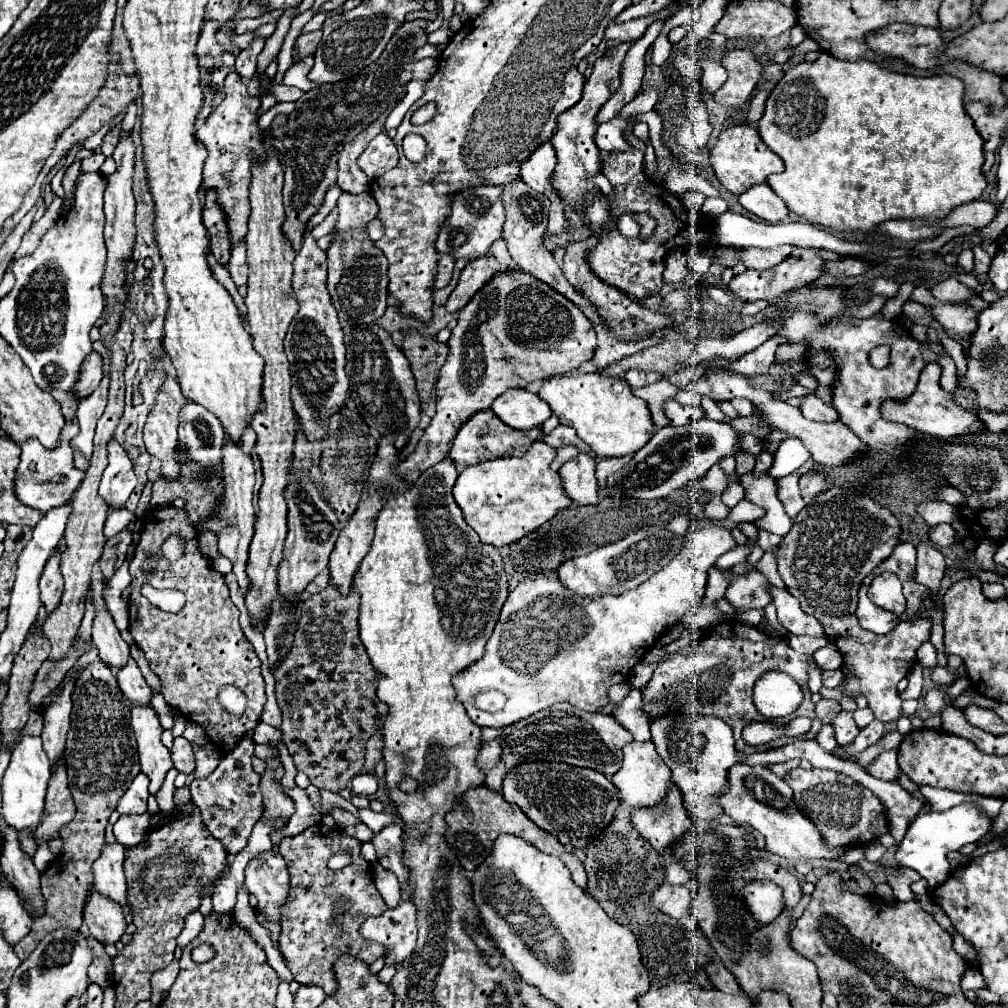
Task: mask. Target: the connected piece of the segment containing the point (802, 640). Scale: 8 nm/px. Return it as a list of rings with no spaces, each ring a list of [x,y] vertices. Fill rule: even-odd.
[[[791,636],[789,644],[795,644],[795,650],[805,652],[805,654],[813,654],[817,648],[829,644],[827,638],[809,638],[809,636]]]

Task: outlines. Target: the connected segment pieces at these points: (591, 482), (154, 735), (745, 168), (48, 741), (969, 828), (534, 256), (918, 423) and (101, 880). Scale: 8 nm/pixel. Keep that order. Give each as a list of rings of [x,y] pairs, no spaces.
[[[581,452],[573,458],[567,460],[561,468],[559,474],[563,478],[563,490],[565,494],[575,500],[577,504],[597,504],[599,502],[599,494],[597,494],[597,478],[595,478],[595,458],[587,456],[587,452]]]
[[[131,704],[131,726],[137,738],[137,752],[141,762],[141,772],[151,780],[149,792],[157,794],[161,788],[167,770],[173,768],[169,750],[161,744],[161,722],[151,706]]]
[[[739,124],[739,126],[727,128],[725,132],[721,132],[717,144],[711,150],[711,164],[723,188],[733,194],[743,194],[751,186],[759,182],[767,182],[771,174],[783,172],[781,158],[763,144],[757,128],[751,124]]]
[[[75,676],[71,678],[71,682],[67,682],[67,684],[65,684],[63,692],[55,698],[53,706],[45,708],[45,712],[43,712],[45,728],[43,728],[41,740],[43,740],[43,748],[45,748],[45,752],[47,752],[49,762],[51,762],[51,766],[53,766],[53,768],[57,768],[59,758],[61,758],[61,754],[63,754],[63,750],[65,750],[65,736],[67,736],[67,730],[69,730],[69,714],[71,714],[71,690],[73,690],[73,680],[75,680]]]
[[[959,804],[955,808],[949,808],[945,812],[925,812],[919,814],[915,820],[911,820],[907,834],[897,844],[895,860],[899,866],[907,866],[917,870],[931,888],[943,884],[947,880],[951,868],[947,862],[947,854],[953,850],[963,848],[965,844],[977,842],[981,836],[985,836],[991,828],[991,818],[987,818],[977,806],[973,804]]]
[[[521,178],[515,182],[509,182],[507,186],[501,186],[501,190],[503,190],[501,200],[503,200],[505,212],[507,212],[507,220],[503,224],[503,240],[507,242],[507,250],[509,250],[511,258],[519,264],[521,270],[533,274],[541,282],[555,288],[559,294],[569,298],[575,306],[579,306],[583,312],[591,312],[589,316],[599,316],[597,308],[583,294],[575,292],[575,288],[571,288],[571,284],[567,284],[567,278],[563,276],[559,264],[553,260],[553,254],[543,244],[543,234],[547,228],[547,216],[549,216],[551,200],[547,200],[539,192],[533,192]]]
[[[929,362],[921,372],[921,378],[919,378],[919,384],[917,384],[915,392],[905,400],[883,400],[881,406],[879,406],[881,416],[889,422],[905,424],[907,428],[913,428],[921,434],[935,436],[935,438],[955,438],[955,436],[963,436],[963,434],[981,432],[983,426],[985,426],[983,420],[979,420],[975,414],[967,412],[965,408],[957,406],[955,400],[951,398],[951,394],[941,390],[939,376],[941,376],[939,364]]]
[[[105,842],[103,844],[103,852],[99,854],[99,858],[93,864],[93,876],[95,876],[95,888],[119,902],[121,906],[127,904],[125,896],[127,896],[127,882],[123,876],[123,856],[125,848],[119,842]]]

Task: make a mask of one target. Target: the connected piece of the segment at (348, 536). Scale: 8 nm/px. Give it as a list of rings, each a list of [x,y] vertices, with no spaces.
[[[365,496],[335,542],[335,548],[329,556],[329,574],[331,584],[339,588],[339,594],[347,596],[351,590],[353,574],[359,568],[359,560],[363,560],[363,556],[369,552],[375,530],[375,516],[379,510],[381,498]]]

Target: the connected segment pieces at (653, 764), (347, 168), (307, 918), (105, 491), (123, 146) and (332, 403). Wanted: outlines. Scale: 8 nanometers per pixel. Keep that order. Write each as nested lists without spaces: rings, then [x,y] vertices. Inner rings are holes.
[[[651,740],[647,742],[629,742],[623,746],[623,762],[617,774],[613,774],[613,784],[619,788],[621,798],[631,808],[643,808],[643,806],[655,806],[659,800],[667,794],[667,788],[673,786],[671,772],[667,764],[663,764],[663,758],[657,754],[655,744]]]
[[[387,108],[365,132],[361,132],[359,136],[355,136],[351,142],[347,142],[347,146],[343,148],[341,156],[339,156],[339,180],[337,180],[337,186],[345,192],[353,192],[353,194],[359,194],[363,192],[367,186],[369,186],[369,180],[367,176],[361,172],[361,168],[357,166],[357,158],[359,154],[365,150],[365,146],[381,132],[381,126],[387,118],[391,108]]]
[[[309,826],[305,832],[293,838],[283,838],[279,850],[287,860],[291,874],[291,890],[281,922],[279,950],[283,952],[287,968],[297,982],[317,984],[325,990],[325,994],[331,996],[339,986],[333,972],[335,960],[339,960],[339,956],[353,956],[365,964],[373,964],[383,956],[381,944],[363,940],[357,930],[367,916],[377,916],[387,908],[385,900],[375,888],[371,864],[359,856],[361,842],[341,834],[337,826]],[[339,850],[345,850],[351,856],[351,864],[341,870],[329,870],[327,862]],[[341,898],[349,900],[349,908],[343,914],[335,914],[335,904]]]
[[[117,440],[107,444],[107,452],[109,464],[103,472],[99,494],[111,508],[123,508],[127,498],[133,494],[133,488],[137,486],[137,476],[133,472],[131,460],[127,458],[127,452]]]
[[[125,138],[119,142],[119,146],[113,152],[113,160],[117,164],[117,170],[113,172],[113,176],[107,178],[107,192],[105,192],[105,242],[107,242],[107,266],[105,266],[105,276],[101,282],[103,294],[107,296],[107,310],[105,310],[105,322],[101,324],[101,338],[107,338],[109,332],[117,330],[119,324],[119,314],[121,314],[121,304],[125,300],[125,290],[123,290],[123,282],[125,282],[125,268],[123,262],[127,258],[131,258],[133,254],[133,244],[135,244],[135,224],[133,224],[133,216],[135,216],[135,198],[131,192],[131,182],[133,182],[133,158],[135,158],[135,148],[131,138]]]
[[[307,236],[303,240],[301,252],[295,256],[293,288],[300,308],[285,336],[285,354],[291,364],[293,380],[291,400],[301,428],[305,430],[309,440],[315,440],[327,436],[327,418],[341,406],[345,406],[349,380],[345,374],[343,330],[327,292],[327,256],[317,246],[313,236]]]

